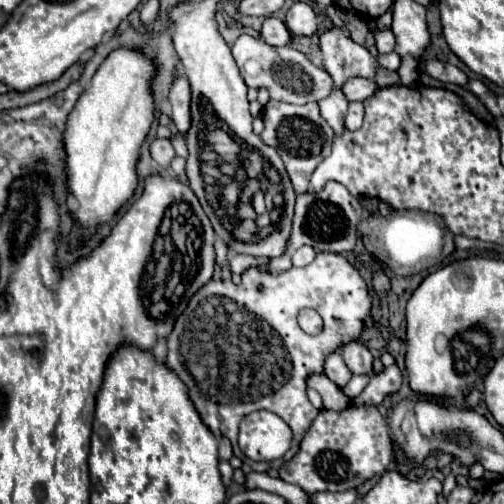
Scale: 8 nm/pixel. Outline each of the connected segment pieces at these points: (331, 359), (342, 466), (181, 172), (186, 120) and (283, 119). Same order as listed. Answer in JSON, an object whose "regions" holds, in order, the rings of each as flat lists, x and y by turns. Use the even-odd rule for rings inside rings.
{"regions":[[[338,352,328,356,326,366,324,366,324,374,340,388,344,388,348,384,348,380,352,378,352,372,348,370,348,366,344,364,344,360,342,360,342,356]],[[348,406,342,412,332,412,332,410,322,410,316,420,312,422,310,430,306,432,302,444,300,444,300,452,284,462,280,466,280,478,284,482,296,484,300,486,306,494,314,494,314,492,344,492,344,490,352,490,362,486,366,480,370,480,372,476,384,472,388,468,392,460,392,440,388,436,388,426,382,418,382,414,374,408,374,406]],[[174,158,174,162,172,162,172,166,170,166,170,172,174,174,174,176,178,176,178,180,180,182,184,182,184,184,188,184,188,176,186,176,186,160,184,158]],[[176,76,176,82,172,84,172,90,170,90,170,104,172,104,172,120,178,128,178,132,186,134,188,128,190,128,190,84,186,78,182,76]],[[270,100,264,106,262,118,264,118,264,132,260,134,260,138,264,140,264,144,276,148,276,152,280,154,280,158,286,166,286,172,292,180,294,192,304,194,308,190,310,174,316,170,320,160,324,160,328,156,328,152,332,150,332,140,334,140,332,128,320,116,316,102,308,102,304,106,294,106,294,104]]]}

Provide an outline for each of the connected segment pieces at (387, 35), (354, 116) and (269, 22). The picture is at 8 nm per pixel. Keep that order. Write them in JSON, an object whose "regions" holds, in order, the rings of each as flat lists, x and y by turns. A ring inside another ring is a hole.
{"regions":[[[386,30,386,32,374,32,374,38,376,38,376,46,378,46,378,52,380,54,386,54,392,50,392,32]],[[352,102,346,114,346,128,356,130,362,126,362,120,364,120,364,106,360,102]],[[266,18,262,24,262,38,272,46,286,46,292,40,292,34,288,32,286,24,278,18]]]}

